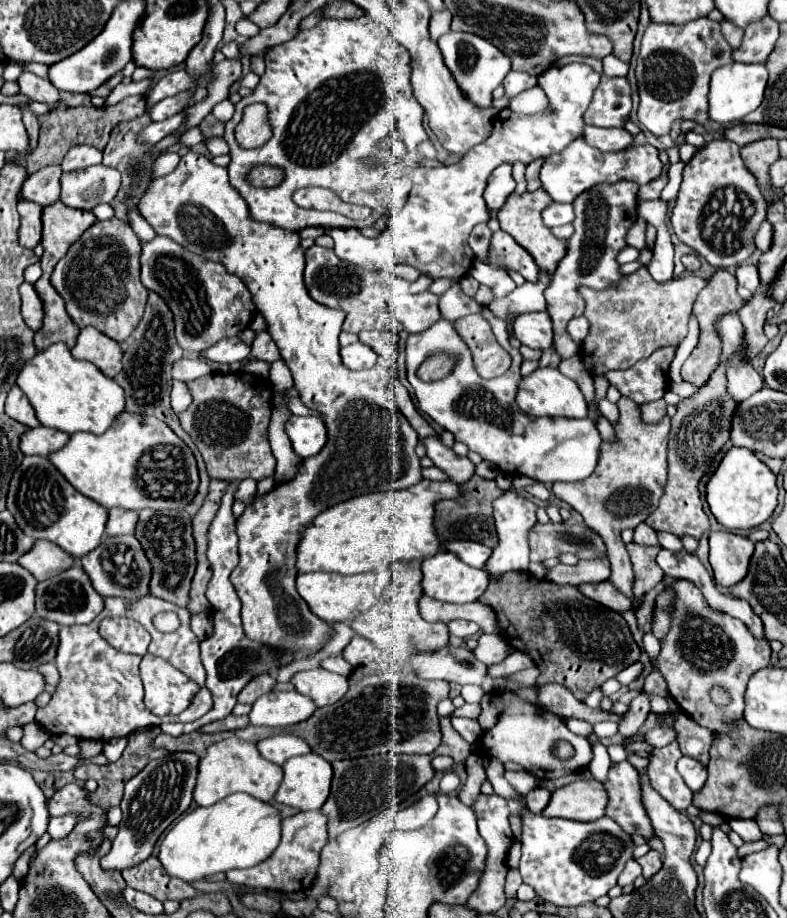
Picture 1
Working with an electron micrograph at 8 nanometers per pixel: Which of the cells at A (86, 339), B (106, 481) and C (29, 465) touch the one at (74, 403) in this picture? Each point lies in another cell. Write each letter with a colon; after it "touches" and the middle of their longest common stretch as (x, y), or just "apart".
A: touches (92, 364)
B: touches (100, 433)
C: apart

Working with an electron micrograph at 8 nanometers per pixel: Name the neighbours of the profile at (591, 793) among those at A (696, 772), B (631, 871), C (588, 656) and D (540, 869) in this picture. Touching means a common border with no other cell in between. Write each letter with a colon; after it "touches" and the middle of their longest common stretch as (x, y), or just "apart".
A: apart
B: apart
C: apart
D: touches (572, 819)

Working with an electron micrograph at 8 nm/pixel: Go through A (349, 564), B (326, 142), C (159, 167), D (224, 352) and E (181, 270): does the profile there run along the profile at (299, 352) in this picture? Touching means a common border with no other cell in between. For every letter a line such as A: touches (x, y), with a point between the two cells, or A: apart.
A: touches (344, 501)
B: touches (247, 208)
C: touches (169, 172)
D: apart
E: touches (215, 261)

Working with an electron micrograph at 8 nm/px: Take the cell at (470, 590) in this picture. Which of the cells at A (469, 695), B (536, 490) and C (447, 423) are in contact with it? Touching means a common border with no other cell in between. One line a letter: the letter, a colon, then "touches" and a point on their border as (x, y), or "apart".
A: apart
B: apart
C: apart

